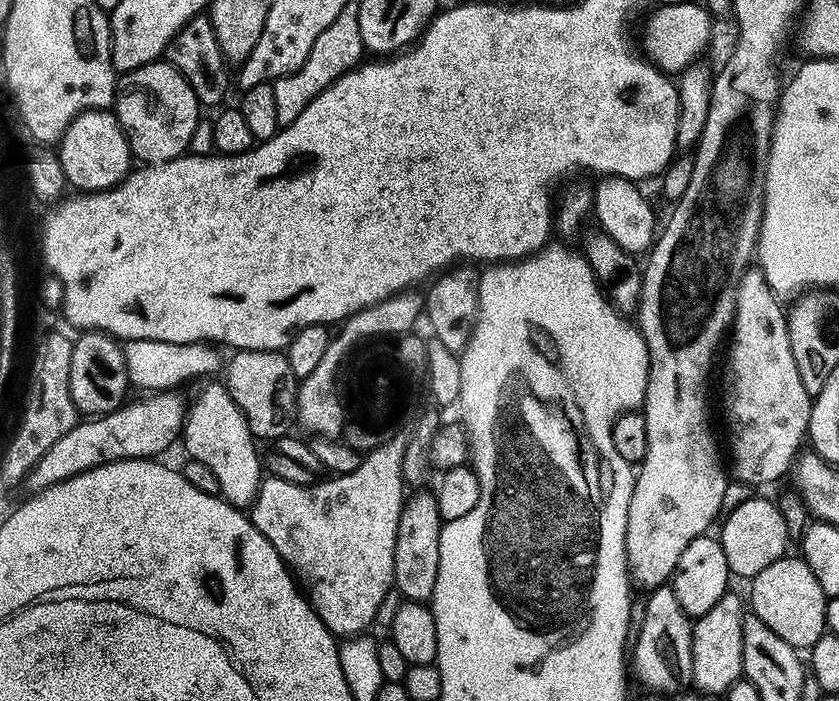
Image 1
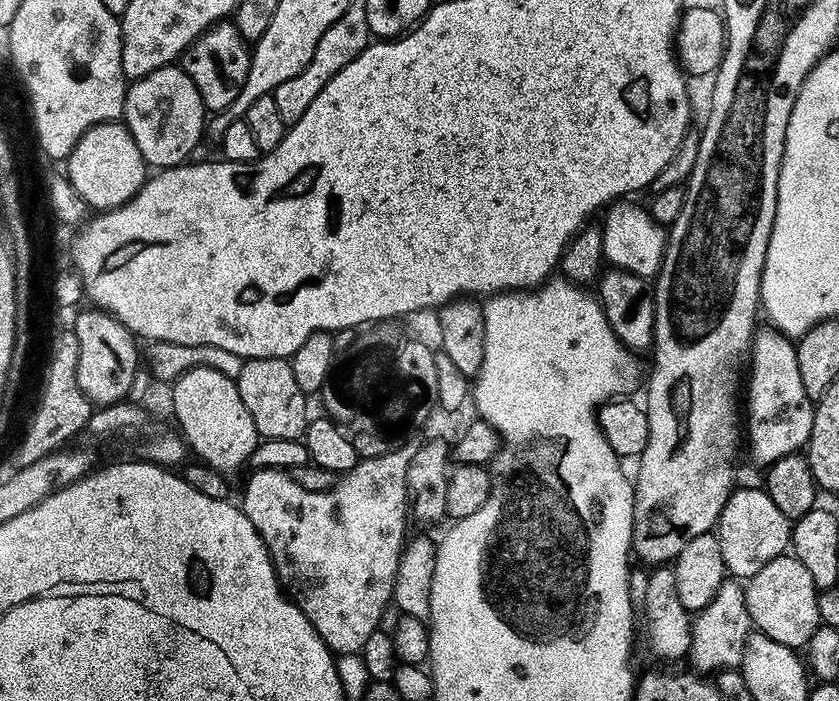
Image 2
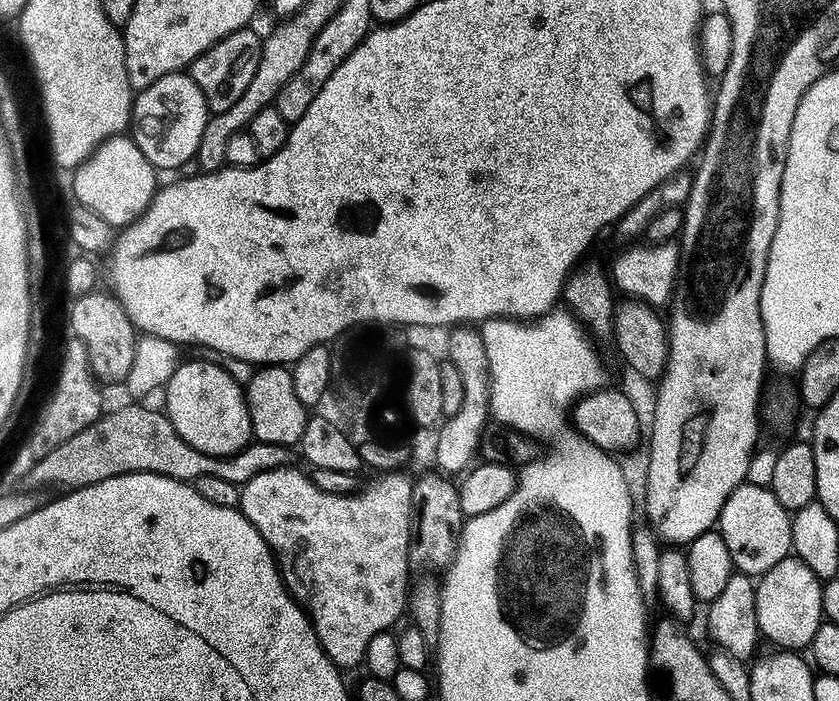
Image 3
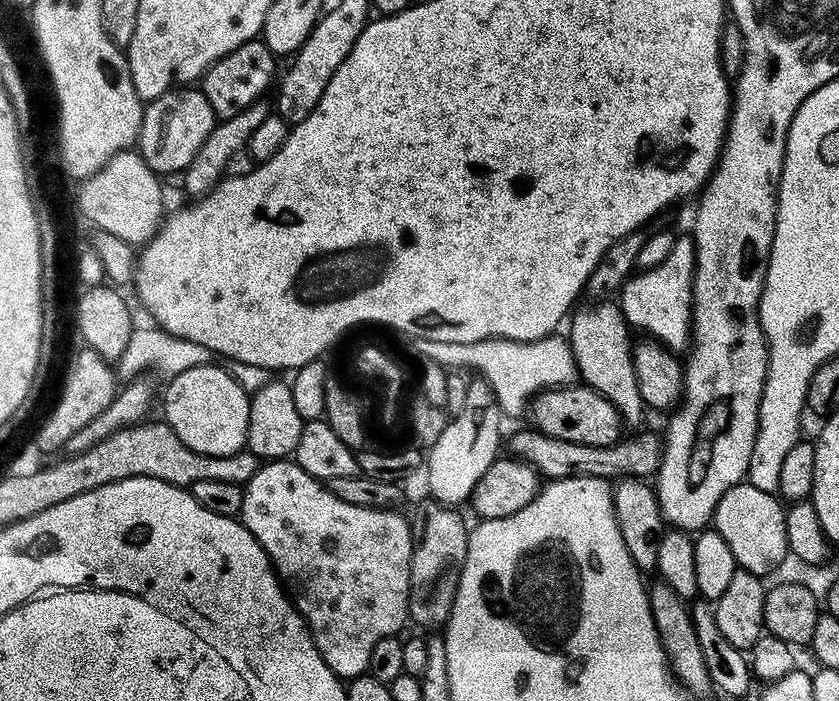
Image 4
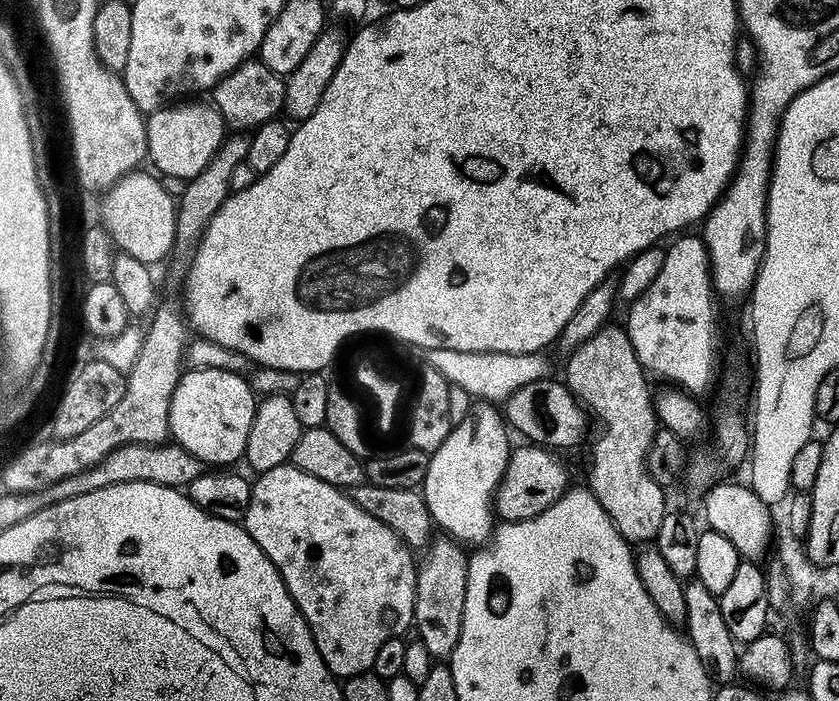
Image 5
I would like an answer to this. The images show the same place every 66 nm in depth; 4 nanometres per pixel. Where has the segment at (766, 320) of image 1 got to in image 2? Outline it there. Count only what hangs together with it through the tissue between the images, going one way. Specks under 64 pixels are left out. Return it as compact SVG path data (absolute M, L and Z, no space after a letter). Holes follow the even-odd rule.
M757 327L752 337L746 396L747 392L746 448L752 451L753 458L757 460L755 463L771 466L792 452L800 452L812 436L816 409L809 403L806 390L802 386L796 344L774 327Z

